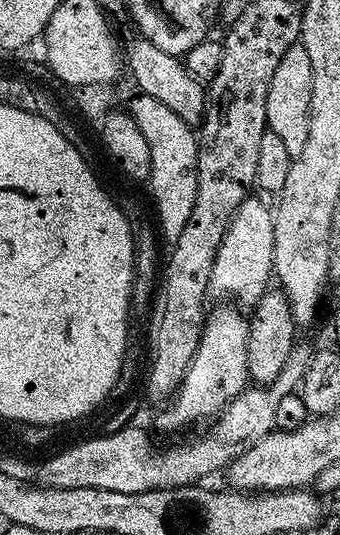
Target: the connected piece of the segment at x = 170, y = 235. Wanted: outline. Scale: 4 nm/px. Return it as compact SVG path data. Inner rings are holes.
M141 93L135 94L135 99L128 106L128 114L136 121L136 125L140 125L140 133L144 133L144 141L148 141L148 149L152 153L152 165L150 166L150 178L148 186L150 186L150 195L154 198L154 207L158 210L158 223L162 226L160 229L161 238L167 241L173 241L180 237L180 233L184 233L184 225L188 225L188 217L192 217L192 205L196 205L196 173L198 172L198 135L195 128L189 123L185 123L180 117L176 117L176 113L172 113L172 109L168 109L168 105L164 105L164 101L160 101L156 97L148 97Z

